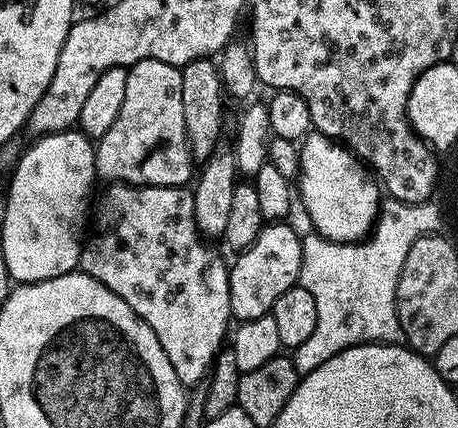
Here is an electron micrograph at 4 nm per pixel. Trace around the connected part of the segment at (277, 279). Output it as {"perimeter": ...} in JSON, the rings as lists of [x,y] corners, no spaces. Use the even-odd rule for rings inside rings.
{"perimeter":[[[288,221],[271,222],[261,227],[259,236],[255,236],[253,242],[248,243],[244,247],[245,250],[233,262],[233,267],[229,270],[229,291],[227,297],[231,304],[231,315],[238,323],[247,320],[255,320],[259,316],[270,313],[275,304],[275,300],[279,300],[279,296],[283,296],[283,292],[287,292],[287,288],[298,285],[301,277],[301,239],[300,233],[289,227]]]}

